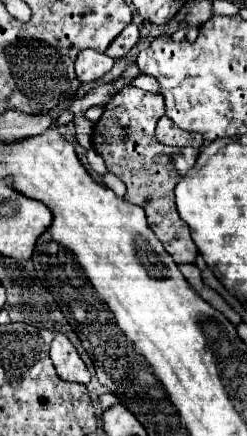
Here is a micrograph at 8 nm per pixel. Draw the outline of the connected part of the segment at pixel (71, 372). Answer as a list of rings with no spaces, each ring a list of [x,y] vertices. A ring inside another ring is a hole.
[[[61,332],[51,342],[51,360],[53,360],[53,366],[57,368],[57,374],[63,380],[89,384],[91,376],[89,376],[87,366],[83,364],[75,346]]]

